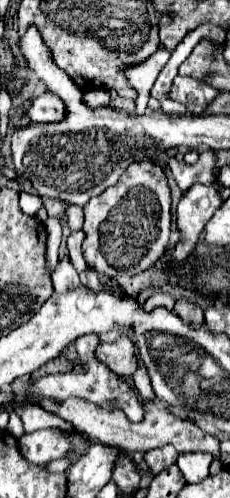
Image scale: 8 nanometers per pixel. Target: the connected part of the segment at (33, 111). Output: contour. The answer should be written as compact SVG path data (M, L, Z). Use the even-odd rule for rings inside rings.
M50 92L32 100L30 106L24 108L24 112L32 122L59 122L65 116L62 100Z

